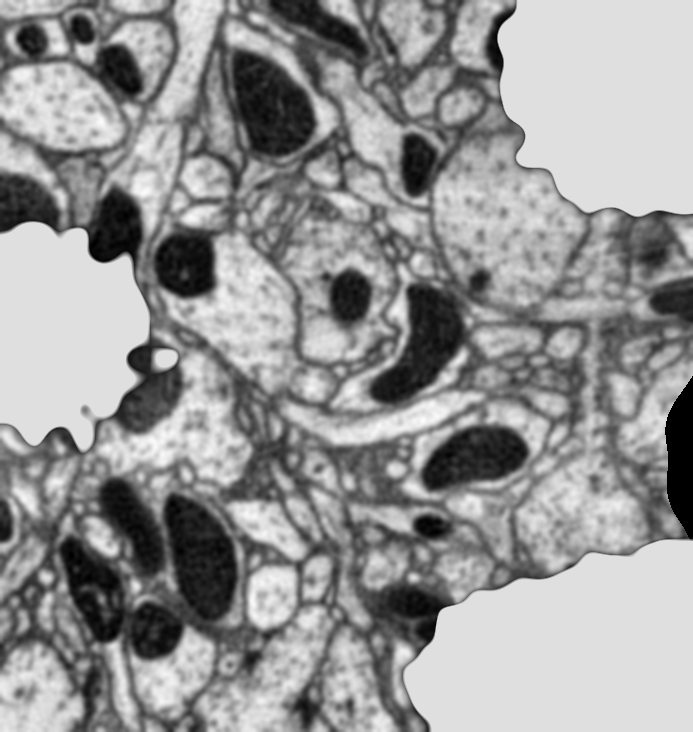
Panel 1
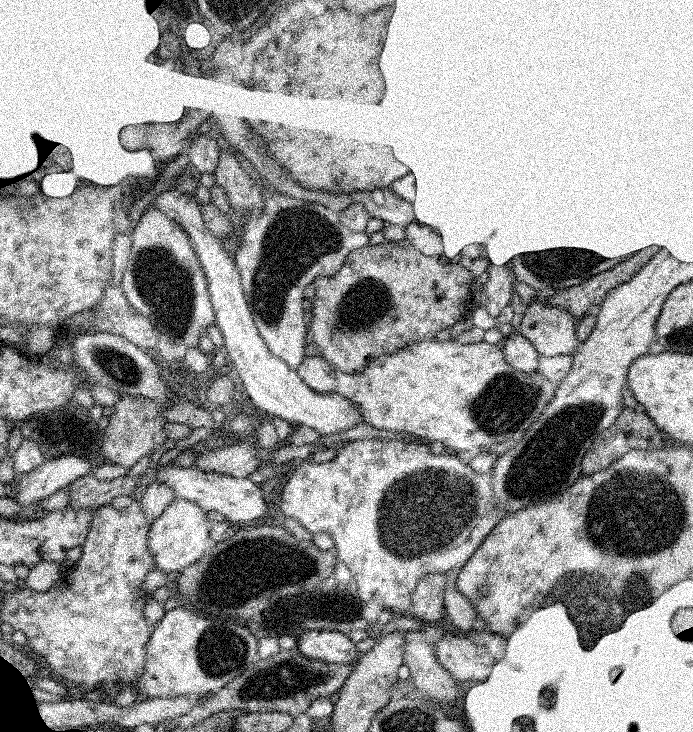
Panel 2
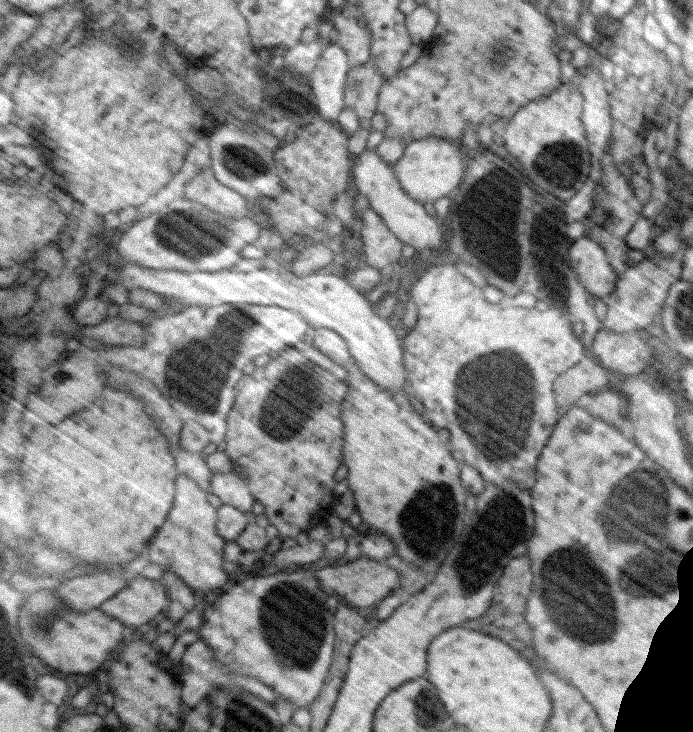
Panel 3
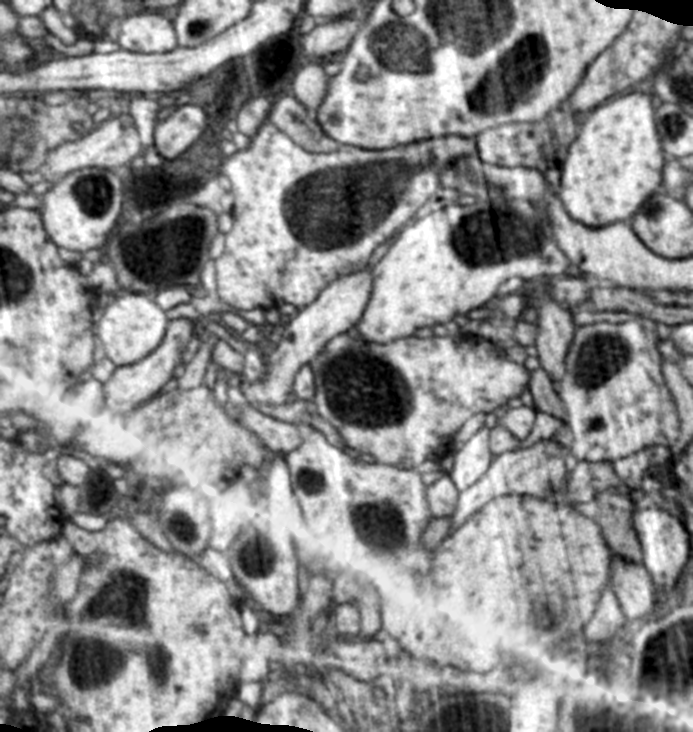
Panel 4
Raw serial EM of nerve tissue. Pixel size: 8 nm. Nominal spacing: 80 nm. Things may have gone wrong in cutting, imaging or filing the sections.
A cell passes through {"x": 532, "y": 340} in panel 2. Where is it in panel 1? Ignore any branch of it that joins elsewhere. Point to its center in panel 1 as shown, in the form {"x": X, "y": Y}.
{"x": 205, "y": 178}

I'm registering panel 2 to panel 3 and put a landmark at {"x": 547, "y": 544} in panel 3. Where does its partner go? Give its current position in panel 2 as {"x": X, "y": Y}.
{"x": 578, "y": 504}

